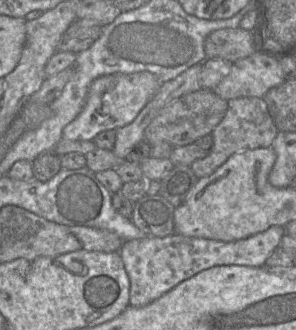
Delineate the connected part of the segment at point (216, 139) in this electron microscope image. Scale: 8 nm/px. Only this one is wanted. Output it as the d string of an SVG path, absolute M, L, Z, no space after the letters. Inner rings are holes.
M240 97L228 101L228 108L222 121L210 134L213 145L210 153L201 159L195 160L191 168L197 178L203 178L213 174L226 160L240 151L256 148L271 147L279 130L269 114L267 104L260 97Z

